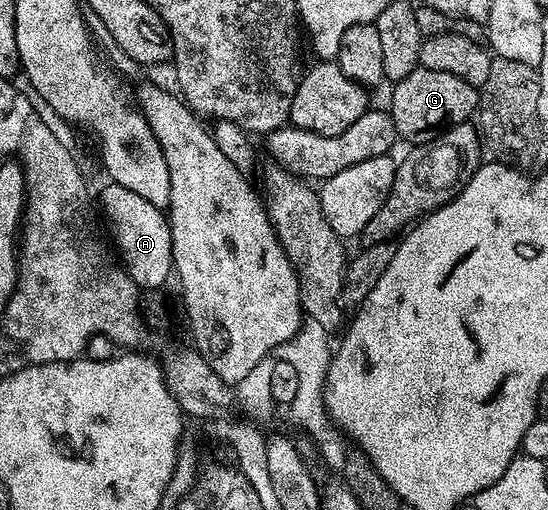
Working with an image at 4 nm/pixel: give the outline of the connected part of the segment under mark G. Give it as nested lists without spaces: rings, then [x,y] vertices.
[[[425,68],[415,69],[405,79],[394,82],[391,93],[389,112],[395,132],[407,143],[426,143],[434,141],[441,133],[447,132],[454,125],[470,122],[479,108],[479,89],[449,75],[449,71],[429,71]]]

